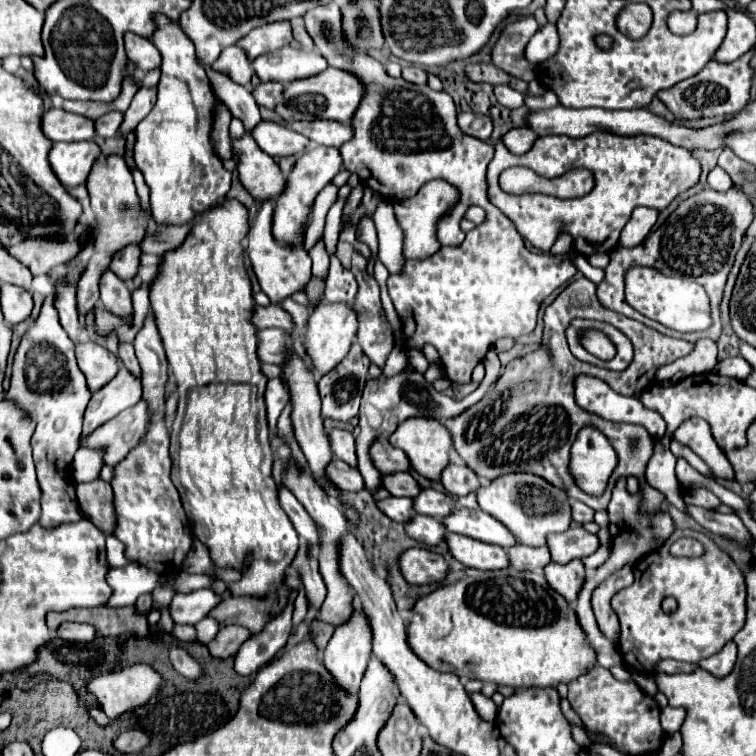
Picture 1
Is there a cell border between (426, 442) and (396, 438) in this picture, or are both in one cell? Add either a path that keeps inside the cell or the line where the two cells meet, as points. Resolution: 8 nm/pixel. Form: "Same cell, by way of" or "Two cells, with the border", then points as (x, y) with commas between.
Same cell, by way of (412, 446)

